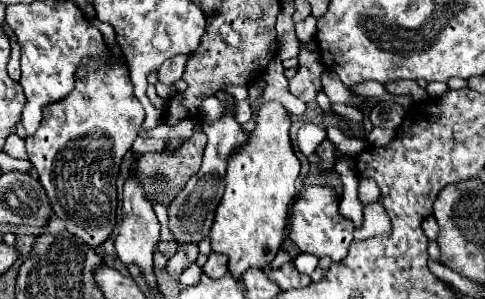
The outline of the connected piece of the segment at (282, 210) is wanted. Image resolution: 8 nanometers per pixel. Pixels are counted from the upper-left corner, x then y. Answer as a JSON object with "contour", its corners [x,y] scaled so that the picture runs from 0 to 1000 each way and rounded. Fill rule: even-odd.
{"contour":[[[573,341],[544,348],[532,375],[528,435],[511,448],[511,482],[470,542],[466,642],[445,702],[433,809],[437,843],[470,856],[470,903],[482,936],[495,936],[511,896],[553,903],[586,816],[619,582],[619,535],[598,475],[598,415],[594,375]]]}

